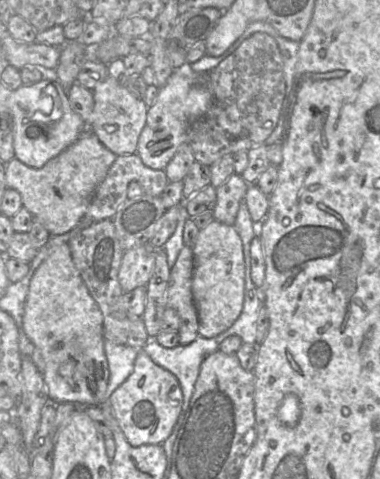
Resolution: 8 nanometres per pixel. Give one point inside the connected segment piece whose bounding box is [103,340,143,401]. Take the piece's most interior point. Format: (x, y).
(121, 359)

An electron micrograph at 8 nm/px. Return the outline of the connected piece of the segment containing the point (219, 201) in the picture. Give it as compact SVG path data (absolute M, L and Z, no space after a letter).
M232 174L216 188L216 203L212 211L215 221L233 225L248 188L248 183L238 174Z

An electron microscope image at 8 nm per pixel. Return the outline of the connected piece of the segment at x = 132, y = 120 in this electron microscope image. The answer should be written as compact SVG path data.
M110 76L93 90L94 108L87 121L87 129L117 156L135 154L139 136L146 124L148 106L119 85Z

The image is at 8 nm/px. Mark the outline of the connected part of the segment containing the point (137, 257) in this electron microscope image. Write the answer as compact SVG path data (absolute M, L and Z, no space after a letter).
M144 244L124 252L118 274L124 293L148 284L154 272L158 249L161 248Z

